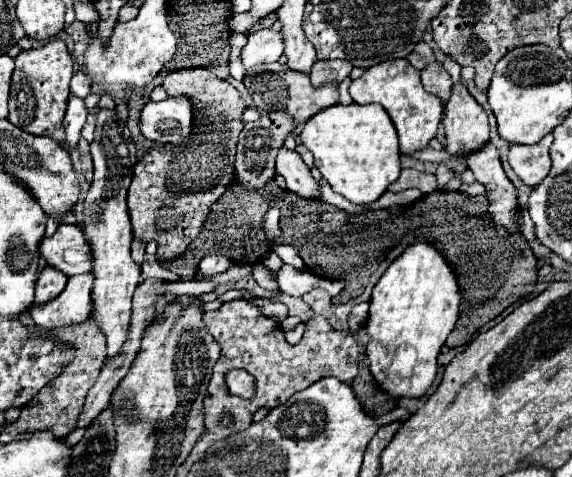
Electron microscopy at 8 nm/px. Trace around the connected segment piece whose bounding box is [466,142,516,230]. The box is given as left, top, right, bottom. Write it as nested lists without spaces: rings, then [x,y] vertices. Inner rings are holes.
[[[484,142],[480,148],[466,154],[468,168],[474,172],[476,180],[482,182],[488,190],[488,212],[492,220],[500,226],[516,230],[514,210],[516,210],[516,188],[504,174],[500,152],[492,142]]]

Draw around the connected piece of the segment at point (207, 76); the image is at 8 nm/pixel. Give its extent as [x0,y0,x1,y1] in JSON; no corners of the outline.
[162,68,246,118]

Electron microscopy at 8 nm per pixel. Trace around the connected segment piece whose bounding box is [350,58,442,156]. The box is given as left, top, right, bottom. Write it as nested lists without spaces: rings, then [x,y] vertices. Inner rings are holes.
[[[386,60],[378,66],[368,68],[358,80],[352,80],[350,84],[350,96],[356,104],[372,104],[378,102],[384,106],[388,116],[392,118],[398,136],[400,136],[400,152],[406,156],[412,156],[418,150],[424,150],[430,140],[436,136],[438,124],[442,120],[442,102],[440,98],[434,98],[434,94],[426,92],[418,70],[410,66],[408,60]]]

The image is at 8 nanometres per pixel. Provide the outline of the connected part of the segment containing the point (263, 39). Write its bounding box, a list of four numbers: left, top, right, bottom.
[240,30,282,68]

